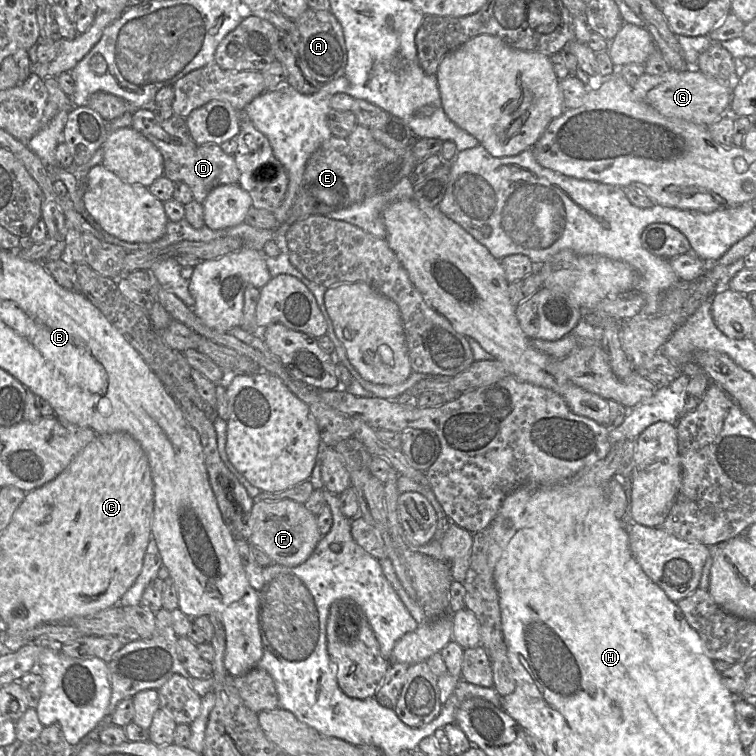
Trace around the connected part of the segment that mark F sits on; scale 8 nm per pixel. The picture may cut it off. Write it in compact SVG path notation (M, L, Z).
M290 499L277 501L255 500L252 508L252 532L248 540L263 550L272 563L295 567L304 563L313 553L322 538L317 517L306 509L305 505Z

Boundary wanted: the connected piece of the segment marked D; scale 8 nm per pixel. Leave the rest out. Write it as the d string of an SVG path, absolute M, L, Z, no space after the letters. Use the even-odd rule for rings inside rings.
M142 107L132 113L131 127L152 142L163 156L164 175L172 182L184 182L191 190L193 200L203 203L209 192L217 186L237 184L240 171L233 155L226 154L218 144L199 145L191 138L186 119L173 115L162 120L149 107Z

